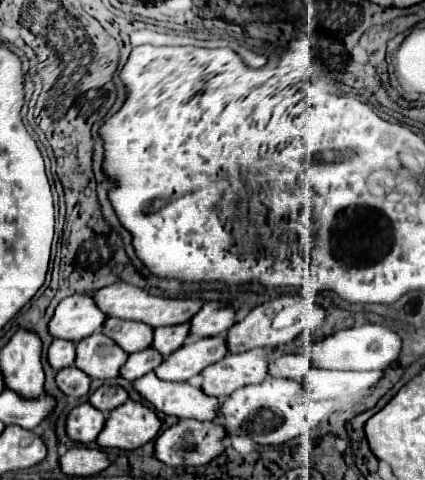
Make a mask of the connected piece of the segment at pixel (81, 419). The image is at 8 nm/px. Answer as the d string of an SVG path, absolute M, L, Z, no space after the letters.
M84 402L68 414L66 430L74 442L88 444L98 438L104 424L106 424L106 414L94 406L90 406L90 402Z

